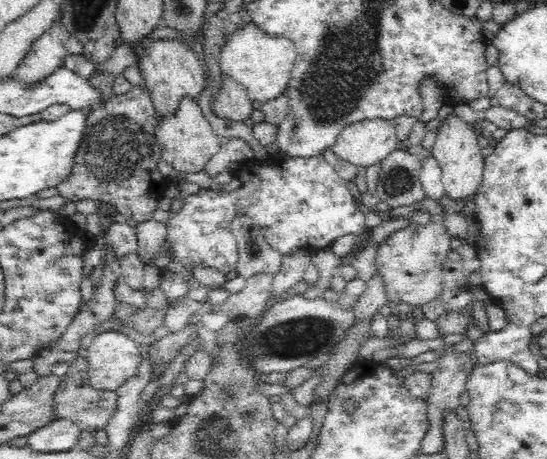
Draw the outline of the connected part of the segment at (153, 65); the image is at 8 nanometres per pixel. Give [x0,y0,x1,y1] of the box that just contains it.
[138,39,205,117]

